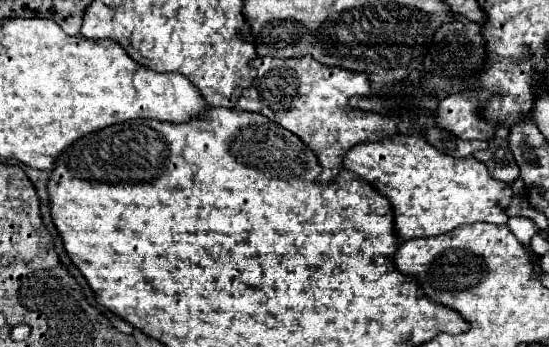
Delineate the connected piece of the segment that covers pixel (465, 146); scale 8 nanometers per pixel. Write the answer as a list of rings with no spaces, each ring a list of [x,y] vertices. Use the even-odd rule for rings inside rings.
[[[454,139],[456,141],[456,149],[460,151],[458,157],[464,157],[464,155],[472,155],[474,151],[478,149],[484,149],[486,145],[482,145],[482,141],[460,141],[460,139]]]

